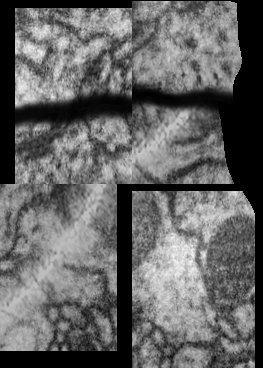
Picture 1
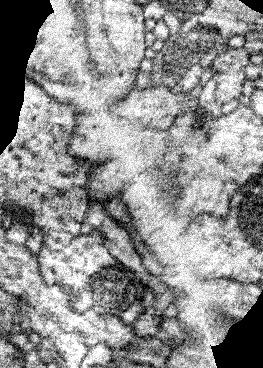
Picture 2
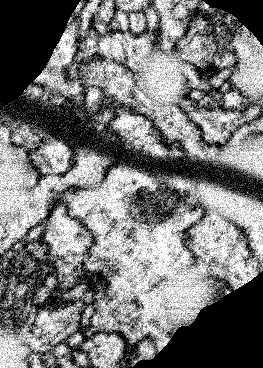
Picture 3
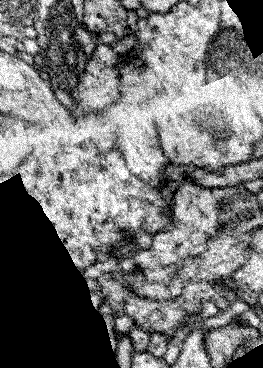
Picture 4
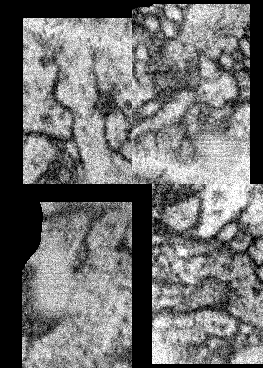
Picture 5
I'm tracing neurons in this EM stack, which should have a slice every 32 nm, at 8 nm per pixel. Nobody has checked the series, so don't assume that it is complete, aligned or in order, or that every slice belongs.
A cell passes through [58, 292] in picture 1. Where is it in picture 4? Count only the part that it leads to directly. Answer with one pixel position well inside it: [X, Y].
[98, 88]

